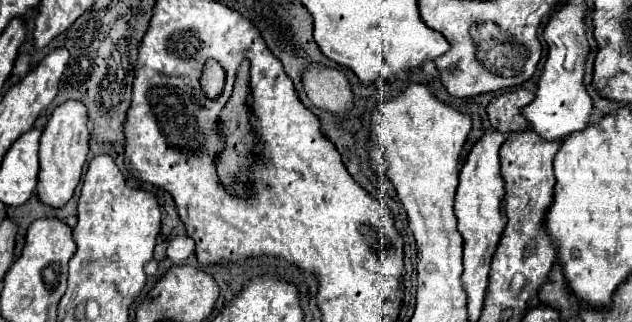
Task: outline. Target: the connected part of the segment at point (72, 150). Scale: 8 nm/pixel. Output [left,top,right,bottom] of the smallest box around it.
[36,101,88,209]

